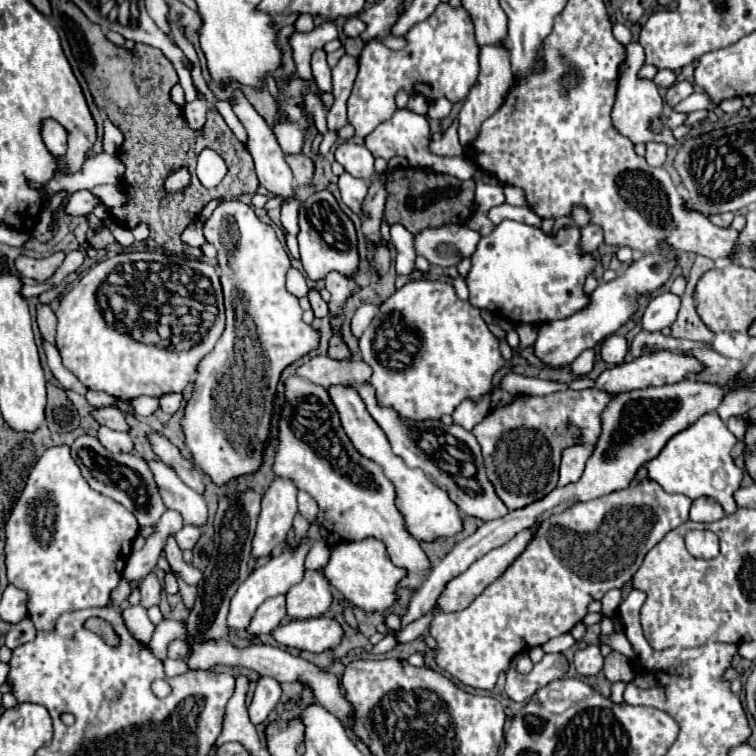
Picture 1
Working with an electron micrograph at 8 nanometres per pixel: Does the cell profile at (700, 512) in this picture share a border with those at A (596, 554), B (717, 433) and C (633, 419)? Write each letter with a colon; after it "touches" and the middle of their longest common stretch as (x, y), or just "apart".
A: touches (689, 509)
B: touches (714, 500)
C: apart

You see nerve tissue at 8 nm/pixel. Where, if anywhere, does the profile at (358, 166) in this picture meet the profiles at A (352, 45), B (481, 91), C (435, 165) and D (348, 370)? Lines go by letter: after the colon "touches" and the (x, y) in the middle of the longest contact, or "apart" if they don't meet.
A: apart
B: apart
C: touches (369, 151)
D: apart

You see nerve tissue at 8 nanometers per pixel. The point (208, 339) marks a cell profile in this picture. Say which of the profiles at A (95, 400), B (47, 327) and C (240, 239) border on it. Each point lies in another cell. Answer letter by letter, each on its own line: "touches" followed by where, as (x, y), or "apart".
A: touches (102, 391)
B: touches (56, 328)
C: touches (224, 321)

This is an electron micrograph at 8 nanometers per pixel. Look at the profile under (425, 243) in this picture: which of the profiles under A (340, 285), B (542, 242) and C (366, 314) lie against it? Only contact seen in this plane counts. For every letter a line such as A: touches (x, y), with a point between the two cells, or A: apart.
A: apart
B: touches (476, 246)
C: apart

